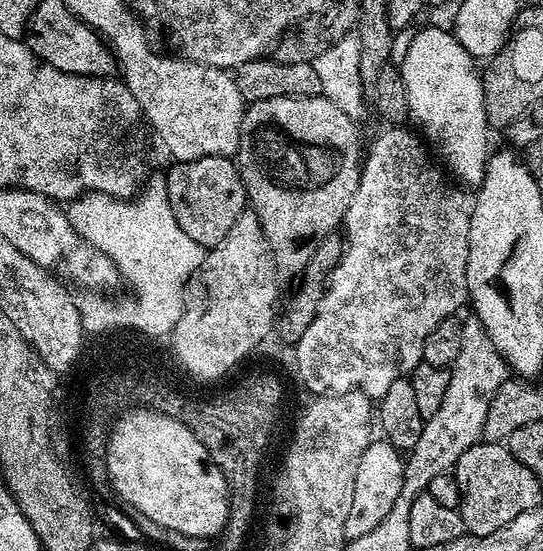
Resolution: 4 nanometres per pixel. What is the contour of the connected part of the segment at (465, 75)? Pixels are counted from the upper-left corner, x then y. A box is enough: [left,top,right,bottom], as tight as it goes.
[400,25,492,188]

